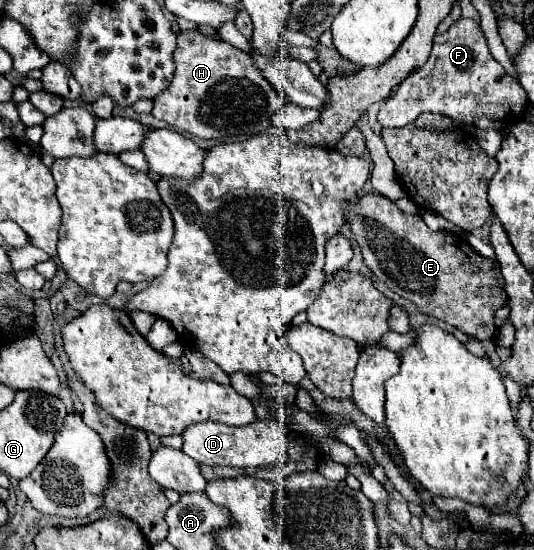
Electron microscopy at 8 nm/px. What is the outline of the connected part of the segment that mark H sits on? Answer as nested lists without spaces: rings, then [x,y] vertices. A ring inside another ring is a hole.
[[[185,30],[177,32],[177,46],[173,50],[173,62],[175,62],[175,72],[171,78],[171,84],[155,96],[155,106],[153,106],[153,116],[167,122],[169,126],[175,126],[179,130],[185,130],[193,136],[199,138],[225,138],[225,136],[239,136],[239,134],[259,134],[267,128],[271,128],[271,116],[275,116],[285,104],[287,98],[279,94],[277,88],[263,76],[263,72],[255,66],[253,58],[223,42],[223,40],[213,40],[213,38],[203,38],[197,30]]]

